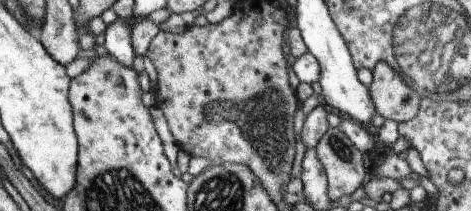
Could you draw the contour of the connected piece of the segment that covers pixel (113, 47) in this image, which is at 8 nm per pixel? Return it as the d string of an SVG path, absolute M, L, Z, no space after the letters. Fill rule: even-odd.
M121 19L107 27L101 42L109 54L126 66L132 66L135 51L131 41L130 27Z

